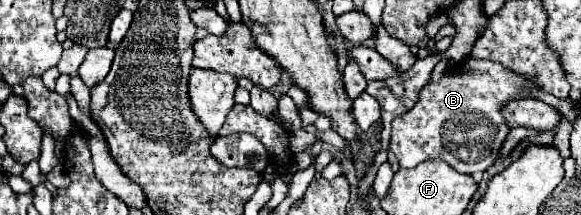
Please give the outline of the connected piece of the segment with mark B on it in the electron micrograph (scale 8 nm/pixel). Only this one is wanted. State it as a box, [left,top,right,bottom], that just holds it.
[390,58,542,174]

